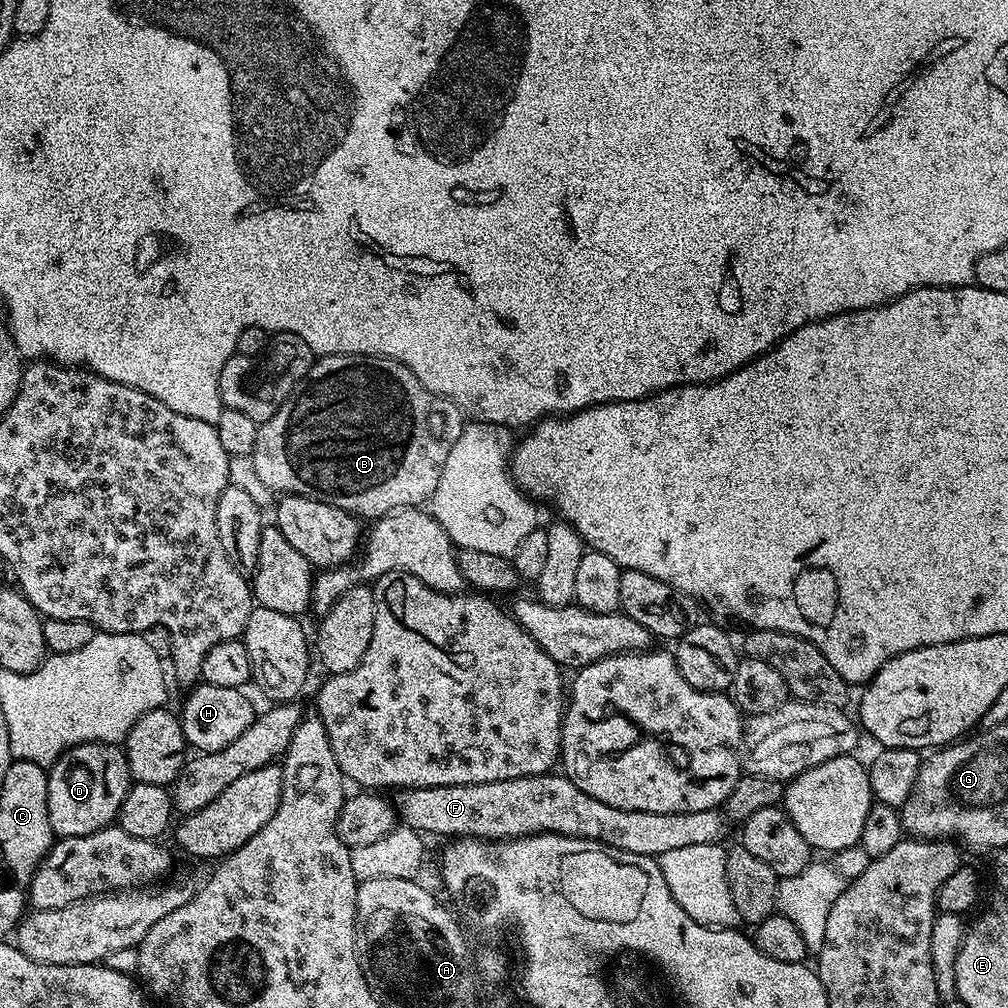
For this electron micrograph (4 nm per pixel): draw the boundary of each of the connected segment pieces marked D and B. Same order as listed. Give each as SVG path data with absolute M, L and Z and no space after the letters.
M75 744L51 765L48 772L48 813L50 826L57 837L85 836L109 827L119 817L120 807L133 783L128 770L128 757L123 747L115 744Z
M322 356L312 361L312 368L307 376L296 385L292 395L282 402L282 406L258 430L258 442L254 442L254 450L250 457L250 467L258 473L258 478L270 486L274 494L287 494L290 496L305 496L326 502L330 506L338 506L342 510L351 512L357 518L372 516L379 518L405 508L420 506L431 501L434 490L438 486L438 478L442 478L442 466L446 466L446 454L458 442L466 423L466 417L460 407L450 402L444 396L435 396L406 366L397 360L388 360L385 356Z

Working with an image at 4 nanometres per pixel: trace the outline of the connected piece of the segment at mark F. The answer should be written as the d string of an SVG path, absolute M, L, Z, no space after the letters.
M563 774L543 776L523 776L506 778L481 784L455 784L437 788L406 788L394 796L397 817L414 831L432 836L452 836L448 838L475 838L480 842L511 842L518 836L573 836L585 842L603 846L613 852L629 852L641 858L658 858L669 850L679 850L681 846L706 846L720 844L724 836L726 817L723 811L694 810L678 814L654 814L642 810L618 810L618 806L606 806L598 798L590 798L586 790L578 790Z

